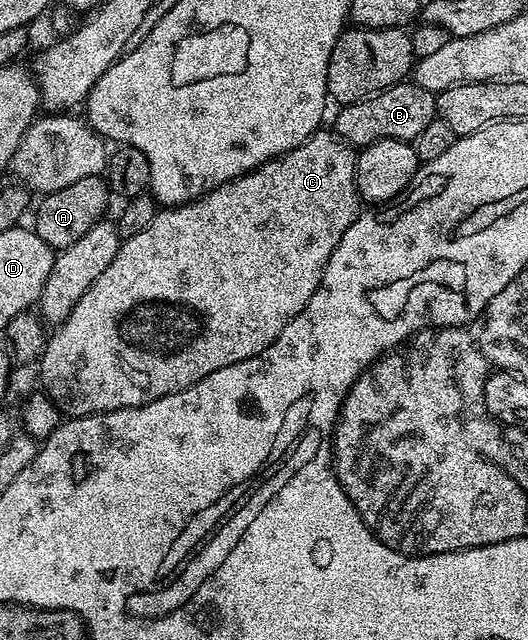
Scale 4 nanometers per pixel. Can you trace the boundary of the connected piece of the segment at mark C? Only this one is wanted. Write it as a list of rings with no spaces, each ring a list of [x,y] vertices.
[[[320,130],[314,132],[301,146],[265,162],[260,168],[238,176],[229,184],[217,186],[206,196],[190,200],[188,204],[167,206],[156,211],[153,222],[149,222],[149,226],[145,226],[141,234],[133,234],[133,238],[120,243],[117,258],[113,258],[101,278],[97,278],[97,282],[93,282],[93,286],[89,286],[89,290],[81,294],[81,302],[73,306],[73,314],[69,314],[69,318],[50,333],[37,360],[39,376],[43,379],[42,391],[47,393],[64,417],[96,416],[102,412],[136,408],[157,398],[165,398],[201,382],[201,378],[225,366],[233,366],[261,354],[261,350],[268,348],[277,334],[281,334],[281,330],[285,330],[285,326],[289,326],[289,322],[293,322],[293,318],[297,318],[297,314],[305,310],[309,298],[313,298],[323,282],[325,266],[333,250],[337,250],[337,242],[341,242],[345,230],[349,230],[351,223],[359,217],[361,201],[355,185],[355,157],[352,145],[340,140],[334,131]]]

